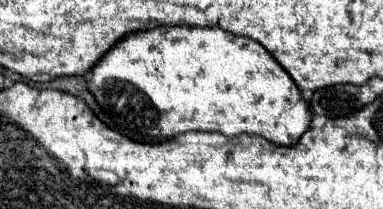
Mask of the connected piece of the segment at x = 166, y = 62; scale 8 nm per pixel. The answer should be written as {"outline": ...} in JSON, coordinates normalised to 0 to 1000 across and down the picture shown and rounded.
{"outline":[[[462,120],[462,129],[415,129],[415,139],[363,148],[363,158],[332,167],[279,263],[269,263],[269,282],[227,359],[227,388],[232,388],[232,435],[248,455],[253,493],[269,512],[274,541],[285,541],[285,560],[295,560],[290,579],[295,579],[300,617],[311,636],[352,665],[352,675],[426,675],[426,665],[452,665],[452,656],[462,656],[473,636],[488,636],[488,627],[572,627],[572,636],[582,636],[593,656],[624,646],[624,636],[681,646],[681,656],[713,675],[718,694],[760,703],[807,617],[812,569],[817,569],[807,493],[791,474],[791,455],[786,455],[781,416],[770,407],[770,388],[760,378],[760,359],[718,292],[718,273],[681,206],[671,206],[671,196],[661,196],[650,177],[624,177],[624,167],[587,158],[572,129],[488,129],[488,120]]]}

